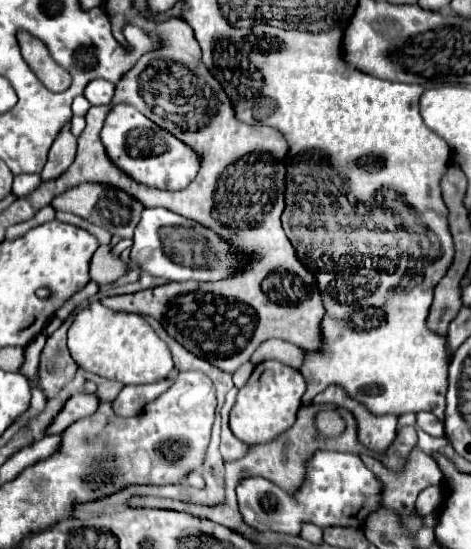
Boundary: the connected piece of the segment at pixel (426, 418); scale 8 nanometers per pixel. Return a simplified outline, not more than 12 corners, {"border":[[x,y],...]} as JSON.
{"border":[[416,413],[416,425],[432,437],[444,435],[444,425],[432,413]]}

